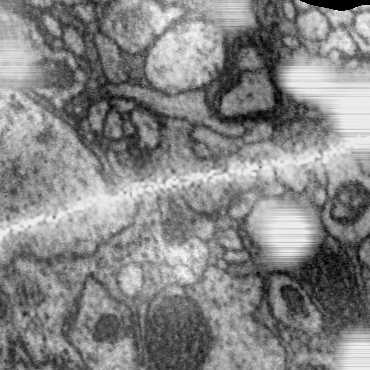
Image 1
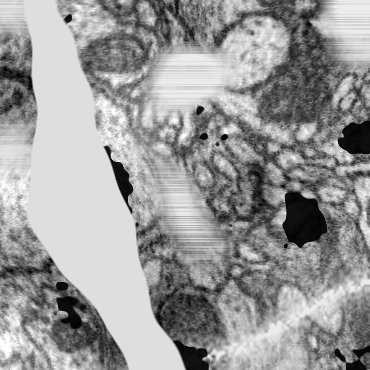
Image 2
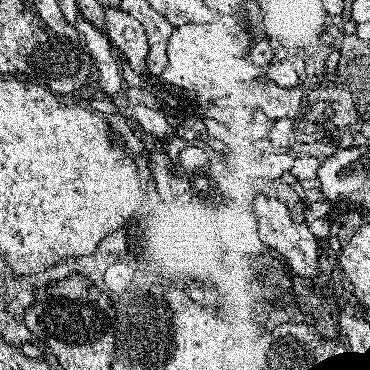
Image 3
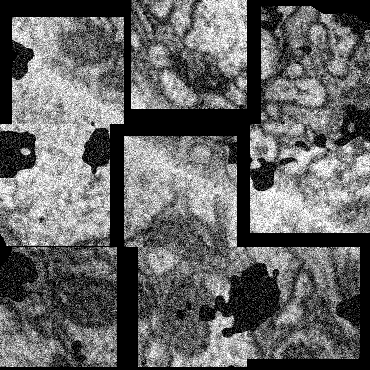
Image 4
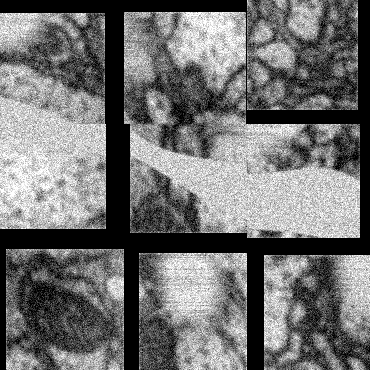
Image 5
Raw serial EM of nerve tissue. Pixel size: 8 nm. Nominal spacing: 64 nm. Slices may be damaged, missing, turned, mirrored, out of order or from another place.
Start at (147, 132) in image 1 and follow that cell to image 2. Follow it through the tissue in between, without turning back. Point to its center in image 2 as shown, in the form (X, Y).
(190, 126)

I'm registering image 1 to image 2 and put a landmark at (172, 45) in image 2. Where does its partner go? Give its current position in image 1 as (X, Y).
(104, 60)

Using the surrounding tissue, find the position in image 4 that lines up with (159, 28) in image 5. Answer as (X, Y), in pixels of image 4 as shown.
(175, 23)

